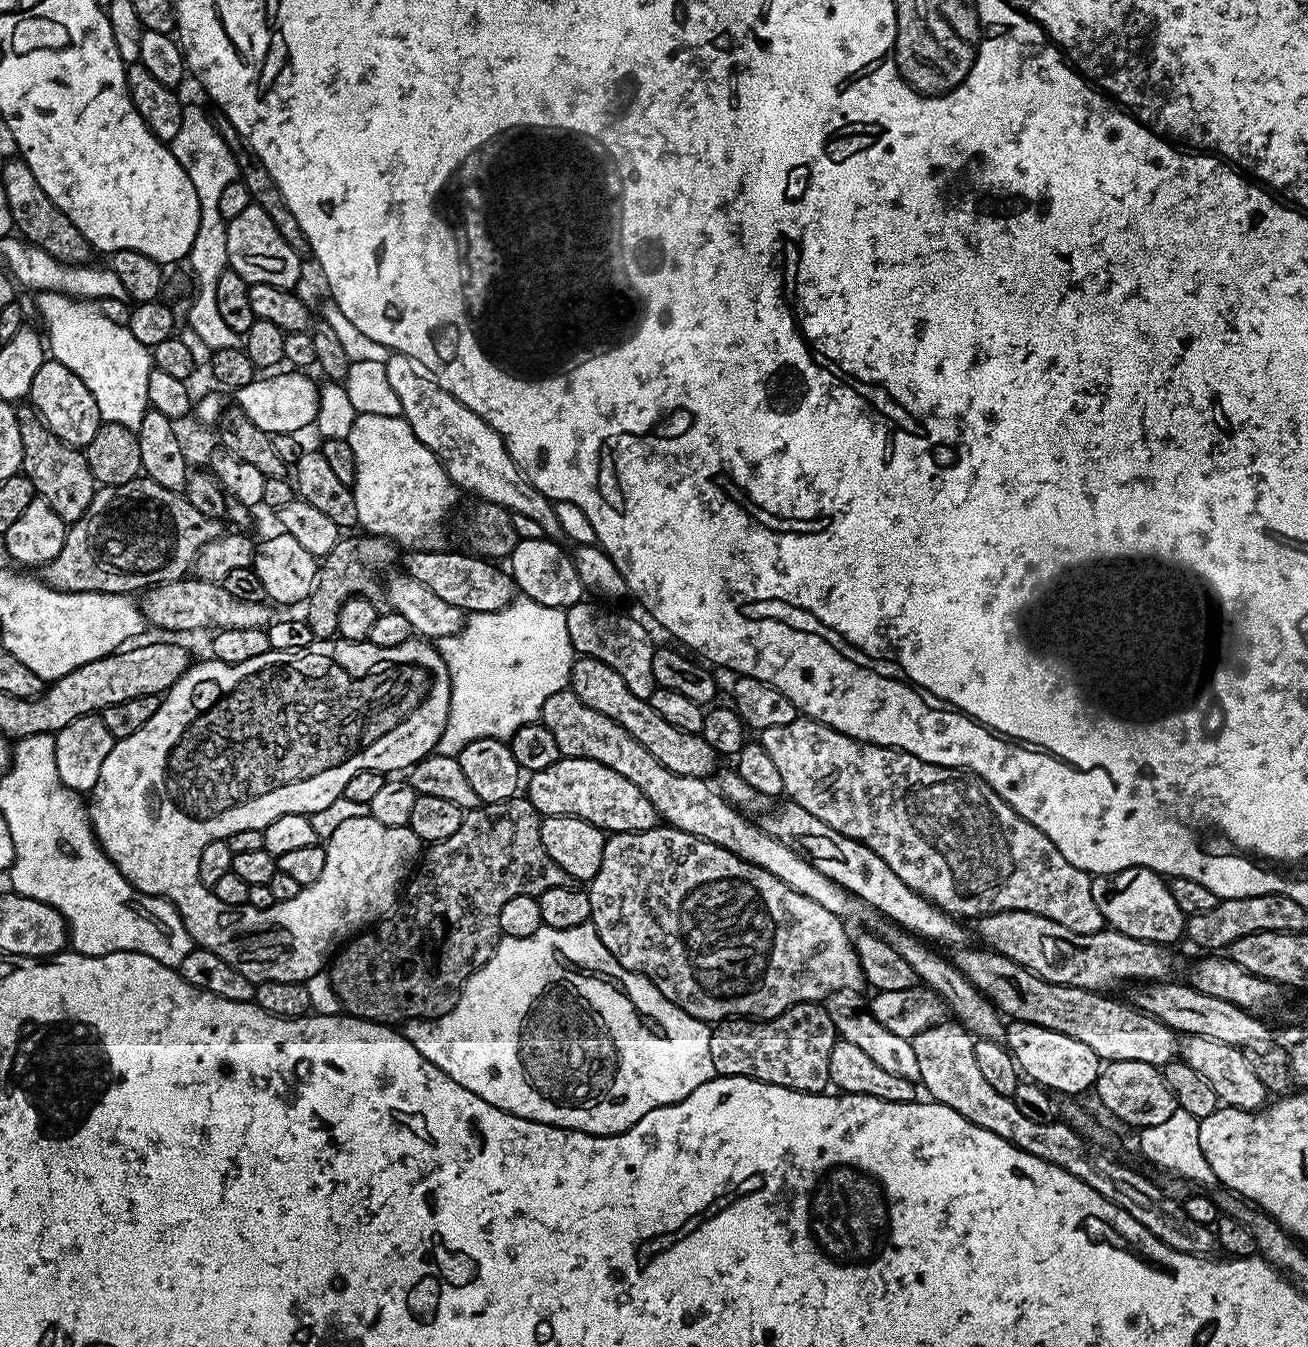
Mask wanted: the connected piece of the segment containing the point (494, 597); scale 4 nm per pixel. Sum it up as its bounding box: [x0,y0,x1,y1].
[402,550,518,614]

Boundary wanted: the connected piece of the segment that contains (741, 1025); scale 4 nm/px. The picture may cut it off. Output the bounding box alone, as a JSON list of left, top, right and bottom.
[710,1003,837,1093]

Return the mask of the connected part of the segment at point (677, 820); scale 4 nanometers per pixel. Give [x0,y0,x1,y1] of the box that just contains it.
[542,690,858,918]

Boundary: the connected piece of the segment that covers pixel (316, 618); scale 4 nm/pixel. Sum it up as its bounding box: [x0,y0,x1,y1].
[306,534,398,641]

